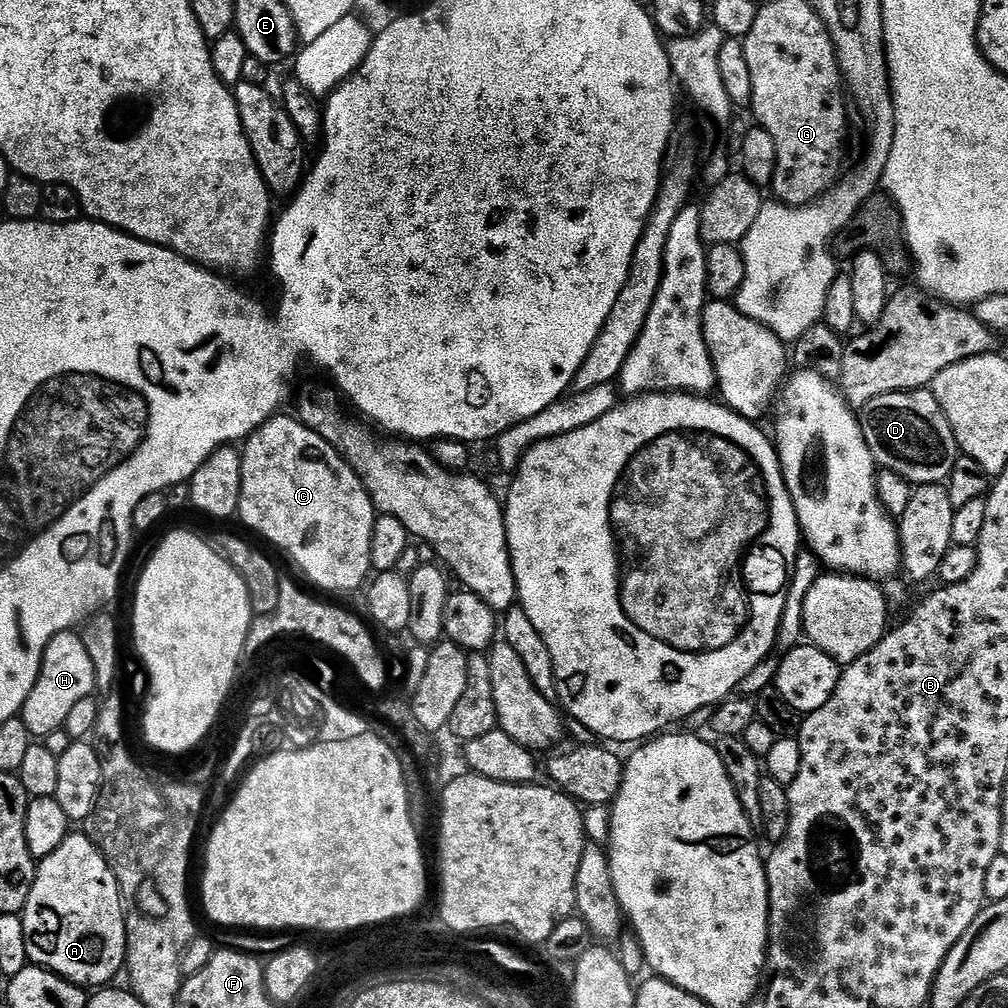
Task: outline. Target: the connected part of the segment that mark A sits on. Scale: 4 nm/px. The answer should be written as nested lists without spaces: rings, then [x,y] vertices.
[[[68,835],[62,842],[62,846],[58,846],[58,850],[54,850],[54,854],[43,857],[37,863],[34,886],[30,890],[30,898],[26,898],[26,906],[22,913],[22,919],[26,934],[26,954],[33,965],[47,968],[50,972],[57,972],[64,980],[69,980],[72,984],[79,984],[88,990],[99,990],[111,985],[115,981],[112,979],[119,972],[121,975],[128,958],[128,935],[126,934],[126,922],[124,921],[124,900],[120,897],[120,887],[118,886],[118,878],[114,878],[114,870],[110,870],[106,858],[98,850],[98,846],[94,841],[92,841],[91,835]]]

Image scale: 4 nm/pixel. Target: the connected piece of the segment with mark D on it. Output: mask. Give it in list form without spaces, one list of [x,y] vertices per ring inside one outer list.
[[[930,390],[882,394],[859,409],[866,446],[883,471],[901,476],[909,485],[944,484],[958,455],[950,422]]]

